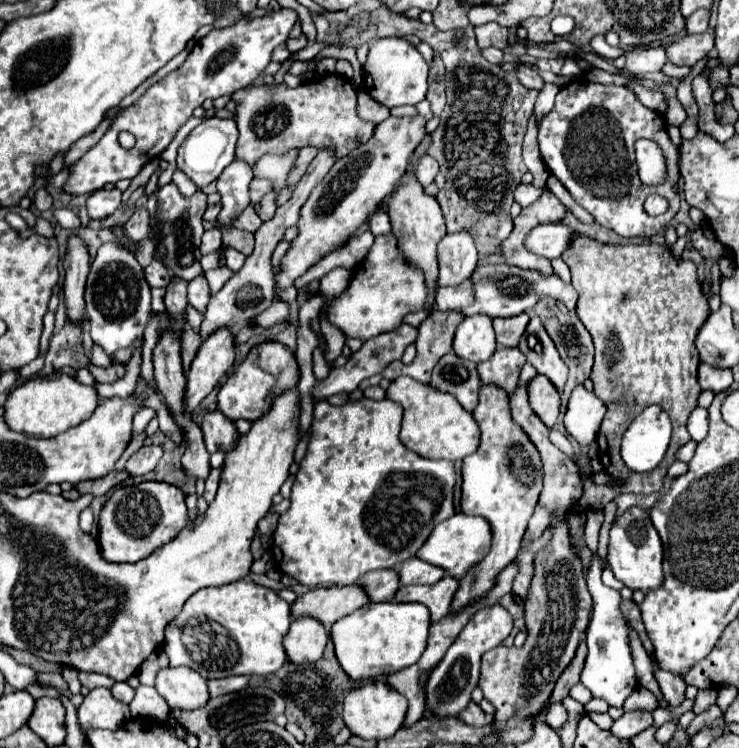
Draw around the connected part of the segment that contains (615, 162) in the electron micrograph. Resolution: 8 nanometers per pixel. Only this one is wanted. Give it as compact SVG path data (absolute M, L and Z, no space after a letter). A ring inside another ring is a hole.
M574 78L568 86L562 86L556 94L554 110L542 116L538 124L538 148L550 174L566 186L572 198L586 208L598 224L620 236L652 236L658 230L664 230L680 208L680 196L672 190L680 176L679 153L666 132L666 120L660 112L646 108L626 86L596 84L584 78ZM588 112L592 112L592 120L584 124ZM641 137L656 140L666 158L668 176L666 182L656 188L644 186L638 178L634 142ZM654 192L670 202L668 212L660 216L648 216L642 206L646 196Z

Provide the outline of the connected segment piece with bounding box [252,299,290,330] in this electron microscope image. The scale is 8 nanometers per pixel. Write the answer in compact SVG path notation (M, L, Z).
M275 299L267 310L252 319L252 324L256 329L263 330L278 322L288 322L289 317L290 309L288 308L288 303Z

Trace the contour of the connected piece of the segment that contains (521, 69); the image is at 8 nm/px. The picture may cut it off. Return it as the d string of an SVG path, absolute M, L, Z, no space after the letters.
M520 64L516 70L516 76L518 76L518 80L526 86L526 88L536 88L536 90L542 90L542 86L544 86L544 82L542 82L542 78L540 78L540 74L536 72L536 70L532 70L530 66L526 66L526 64Z

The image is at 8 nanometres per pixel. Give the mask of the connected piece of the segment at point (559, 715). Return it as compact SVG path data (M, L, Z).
M562 702L552 704L552 706L548 708L548 712L546 712L546 722L548 722L554 730L560 730L562 724L566 722L566 718L568 718L568 714L566 714L566 708L562 706Z

